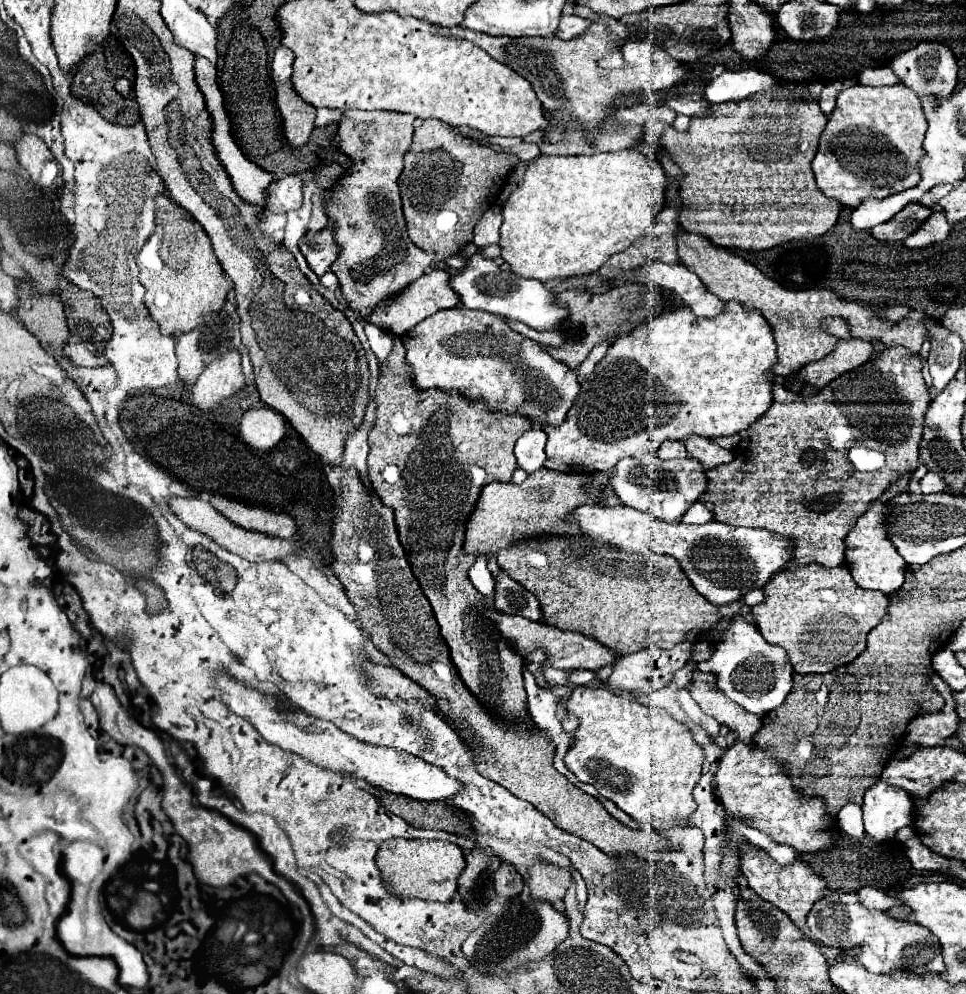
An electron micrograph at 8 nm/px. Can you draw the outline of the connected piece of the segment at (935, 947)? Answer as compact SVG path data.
M829 892L821 900L817 900L807 916L807 928L811 932L811 938L827 946L837 946L839 950L847 950L859 944L863 948L859 952L859 962L875 974L891 972L895 968L905 968L915 974L945 970L939 940L931 930L915 922L891 918L887 910L863 906L859 892Z

